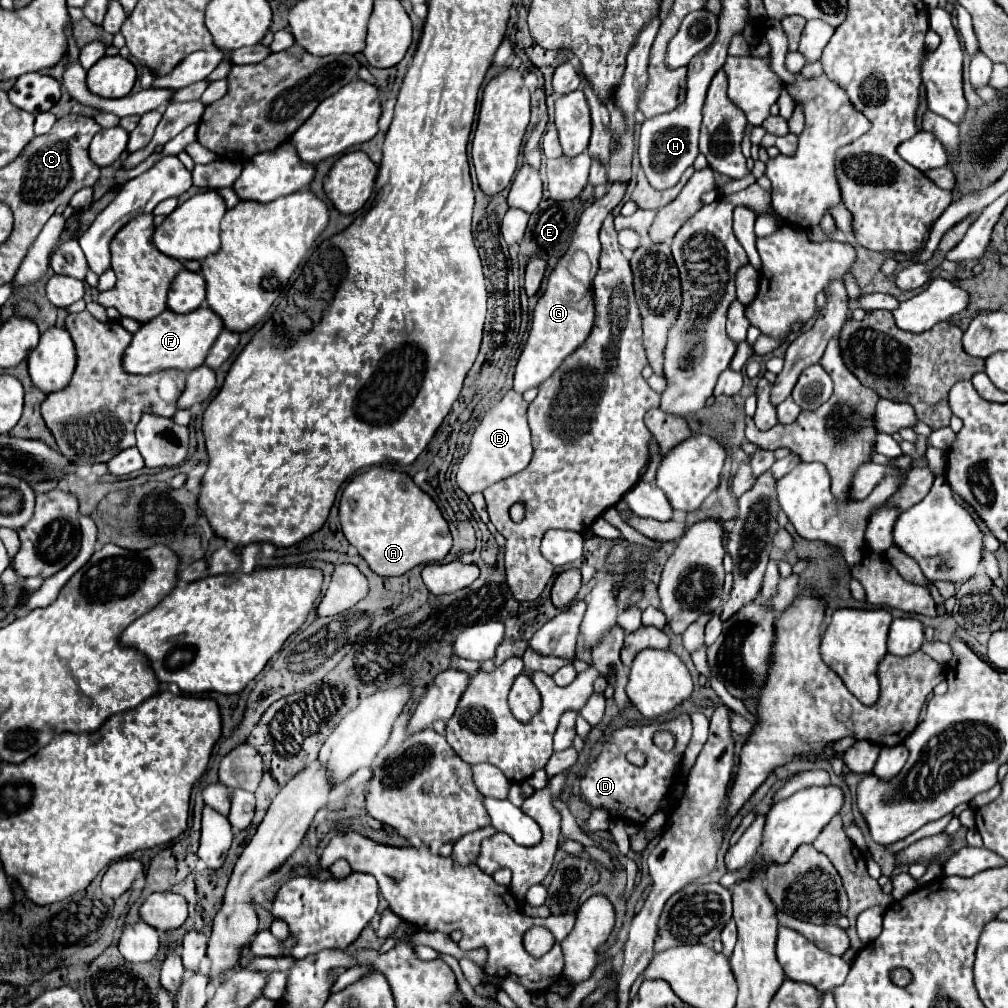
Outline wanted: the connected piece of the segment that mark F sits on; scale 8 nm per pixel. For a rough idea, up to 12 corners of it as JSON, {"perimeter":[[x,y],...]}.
{"perimeter":[[206,306],[164,310],[124,350],[128,374],[204,364],[222,330]]}

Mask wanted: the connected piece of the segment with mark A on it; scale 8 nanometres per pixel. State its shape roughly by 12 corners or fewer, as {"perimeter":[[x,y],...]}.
{"perimeter":[[408,474],[342,490],[346,540],[380,576],[440,562],[452,536]]}

